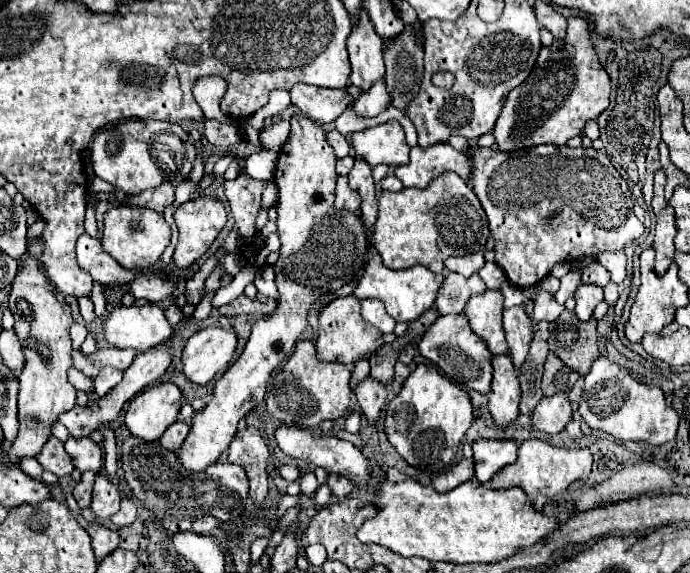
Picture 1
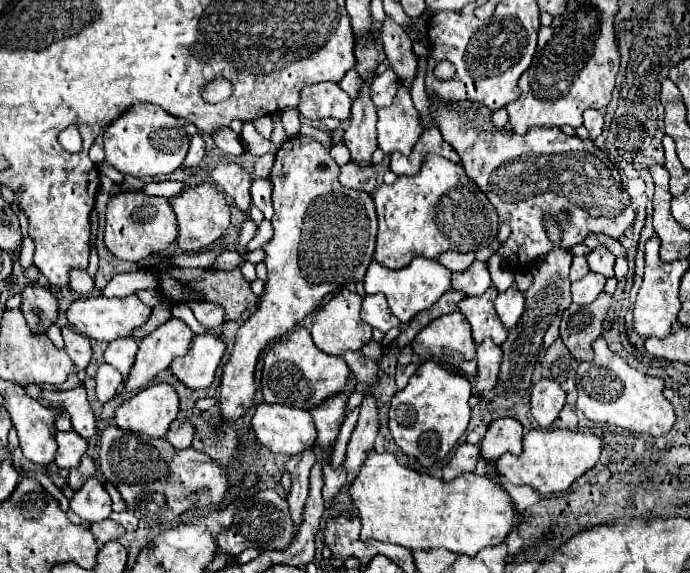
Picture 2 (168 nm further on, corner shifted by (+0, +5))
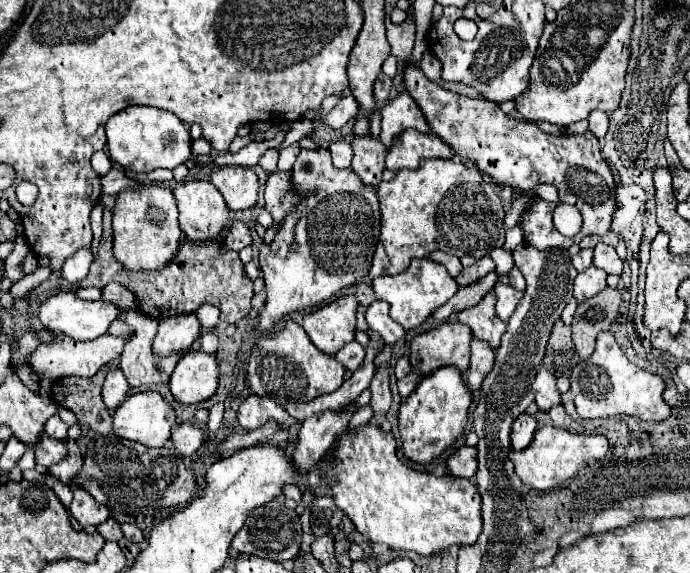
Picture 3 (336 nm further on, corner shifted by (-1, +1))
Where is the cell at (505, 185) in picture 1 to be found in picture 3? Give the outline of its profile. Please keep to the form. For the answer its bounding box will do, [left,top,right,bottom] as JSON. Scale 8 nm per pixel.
[402,66,616,250]

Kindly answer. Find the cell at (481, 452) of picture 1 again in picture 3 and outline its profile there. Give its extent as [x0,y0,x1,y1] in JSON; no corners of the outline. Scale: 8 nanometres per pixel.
[512,414,536,450]

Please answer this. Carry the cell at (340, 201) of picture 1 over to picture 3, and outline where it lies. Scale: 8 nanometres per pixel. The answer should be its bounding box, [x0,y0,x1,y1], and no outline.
[350,136,386,188]

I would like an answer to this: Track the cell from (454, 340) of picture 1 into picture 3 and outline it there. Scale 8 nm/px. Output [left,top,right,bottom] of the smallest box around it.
[410,322,472,374]

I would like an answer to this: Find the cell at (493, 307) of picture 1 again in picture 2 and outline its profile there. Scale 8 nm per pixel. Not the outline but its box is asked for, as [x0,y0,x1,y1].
[459,286,507,344]

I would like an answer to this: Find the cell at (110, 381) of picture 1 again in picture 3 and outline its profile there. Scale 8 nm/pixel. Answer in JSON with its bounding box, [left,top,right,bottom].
[102,370,130,410]

